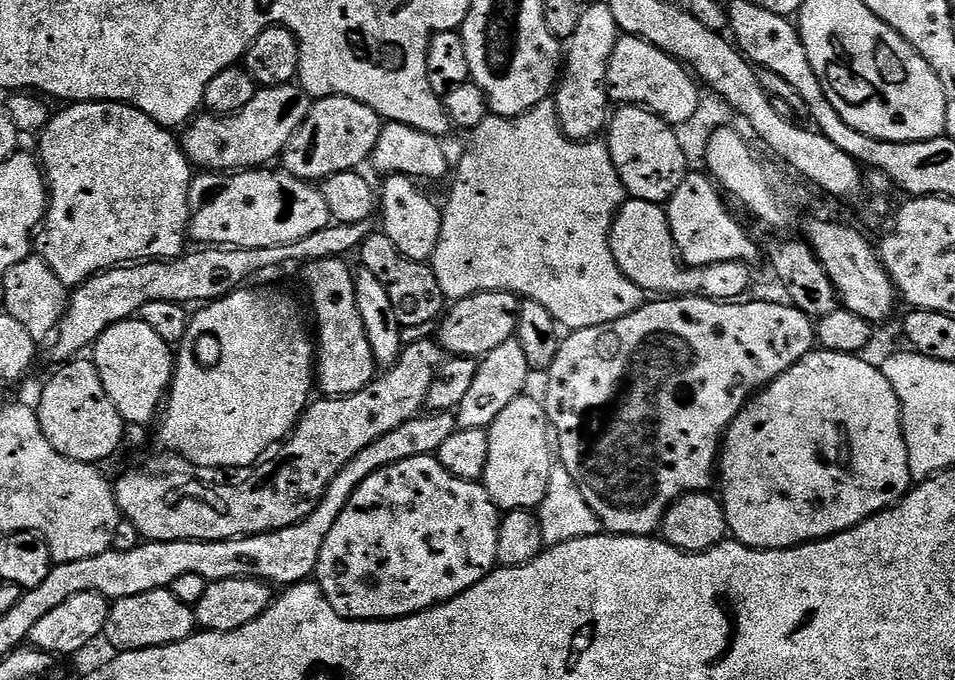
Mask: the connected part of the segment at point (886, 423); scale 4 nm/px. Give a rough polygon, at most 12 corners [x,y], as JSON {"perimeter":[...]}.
{"perimeter":[[813,350],[724,433],[747,548],[799,548],[913,487],[900,403]]}

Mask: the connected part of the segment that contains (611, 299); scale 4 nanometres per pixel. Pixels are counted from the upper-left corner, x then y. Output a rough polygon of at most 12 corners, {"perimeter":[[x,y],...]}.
{"perimeter":[[551,99],[489,114],[430,261],[564,330],[646,303],[614,262],[607,143]]}

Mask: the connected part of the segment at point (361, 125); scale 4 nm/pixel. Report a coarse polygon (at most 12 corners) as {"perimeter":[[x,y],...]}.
{"perimeter":[[321,96],[284,147],[283,171],[323,182],[369,163],[380,115]]}

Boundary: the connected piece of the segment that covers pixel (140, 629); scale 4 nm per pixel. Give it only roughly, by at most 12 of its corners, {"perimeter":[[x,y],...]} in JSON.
{"perimeter":[[167,588],[108,609],[117,653],[161,648],[197,631],[194,608]]}

